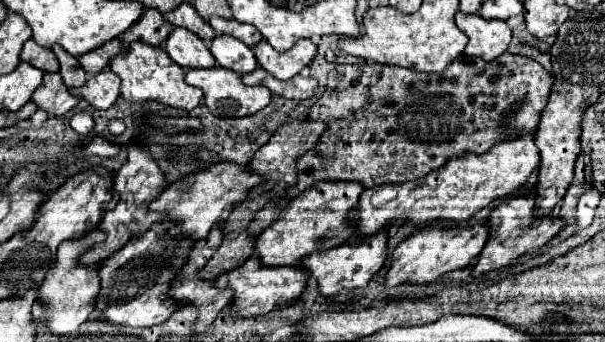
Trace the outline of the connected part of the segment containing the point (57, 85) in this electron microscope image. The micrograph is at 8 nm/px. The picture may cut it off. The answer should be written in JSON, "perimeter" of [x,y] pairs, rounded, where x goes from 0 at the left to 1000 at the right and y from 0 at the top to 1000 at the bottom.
{"perimeter":[[[76,211],[60,275],[53,275],[53,298],[83,339],[106,339],[132,298],[132,287],[112,269],[96,211]]]}

